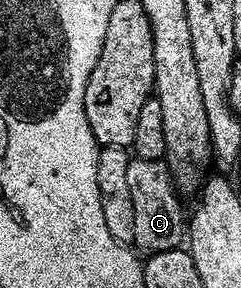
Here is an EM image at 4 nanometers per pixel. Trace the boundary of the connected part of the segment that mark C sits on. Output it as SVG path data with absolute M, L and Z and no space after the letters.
M129 159L126 179L130 186L130 202L134 202L134 238L132 244L141 253L165 252L181 247L186 240L186 212L180 205L176 181L164 160Z

